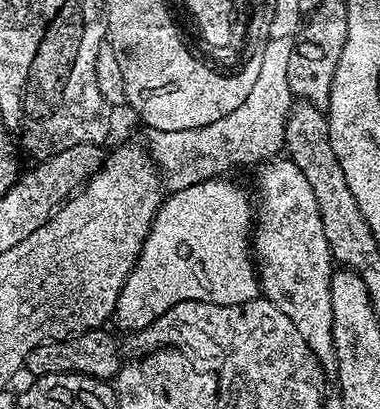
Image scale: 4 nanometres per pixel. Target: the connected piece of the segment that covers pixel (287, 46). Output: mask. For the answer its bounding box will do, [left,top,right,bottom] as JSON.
[143,37,294,193]

